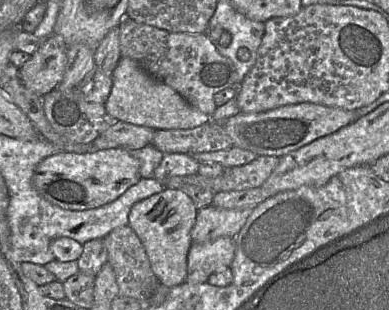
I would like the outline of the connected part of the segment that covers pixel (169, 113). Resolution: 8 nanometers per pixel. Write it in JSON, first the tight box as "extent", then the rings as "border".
{"extent":[104,57,212,130],"border":[[[122,57],[111,74],[113,84],[104,103],[116,120],[155,130],[192,129],[212,121],[211,116],[189,104],[178,92],[151,76],[130,57]]]}

